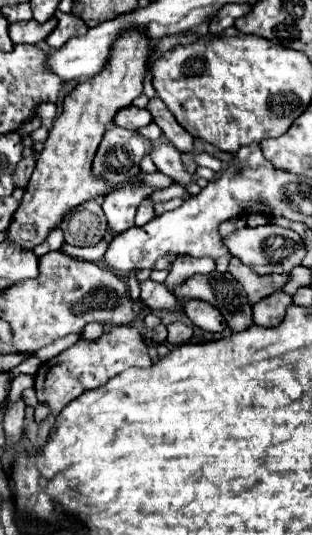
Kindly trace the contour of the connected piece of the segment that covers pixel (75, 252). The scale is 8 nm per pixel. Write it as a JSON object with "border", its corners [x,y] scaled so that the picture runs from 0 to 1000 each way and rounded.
{"border":[[[324,450],[304,462],[240,462],[240,458],[202,454],[196,458],[196,473],[215,473],[221,480],[240,480],[240,484],[260,484],[260,488],[292,488],[292,492],[330,495],[324,480],[337,473],[337,458],[343,458],[343,450]]]}

